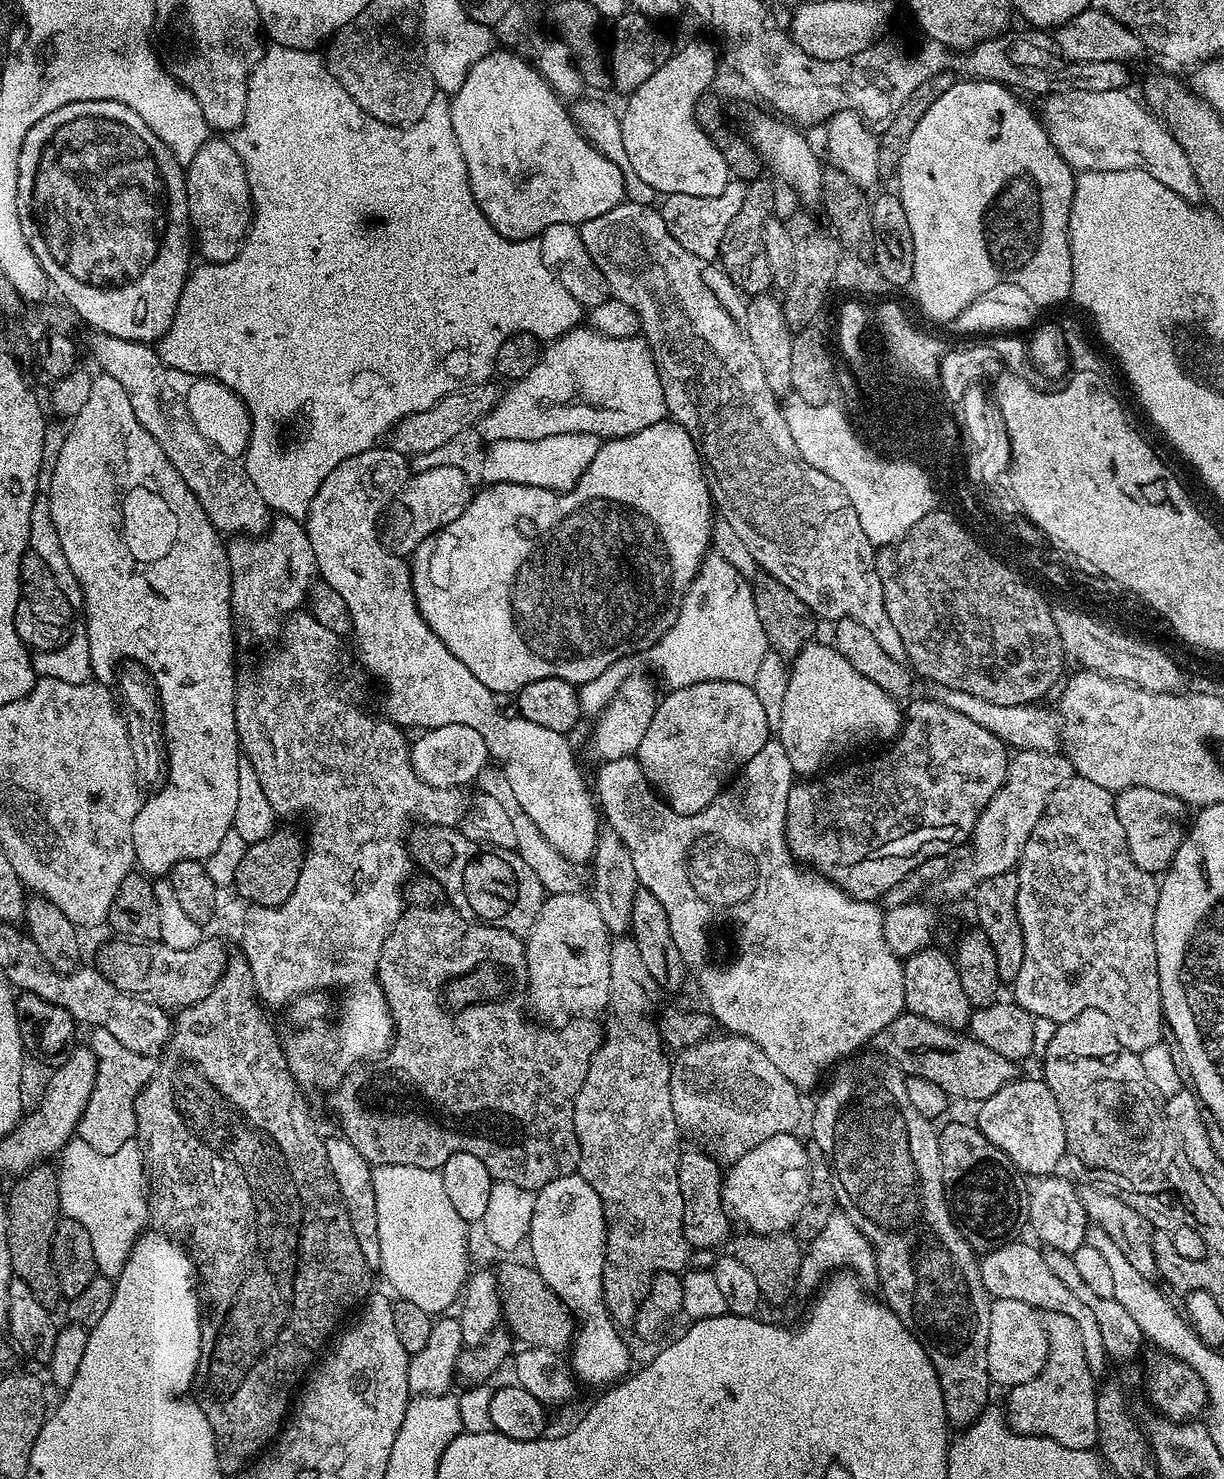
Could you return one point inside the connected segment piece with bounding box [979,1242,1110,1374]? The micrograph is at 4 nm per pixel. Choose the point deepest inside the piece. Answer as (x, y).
(1019, 1271)

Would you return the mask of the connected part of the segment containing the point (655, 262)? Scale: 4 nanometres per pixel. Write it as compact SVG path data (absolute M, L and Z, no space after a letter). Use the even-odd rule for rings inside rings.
M631 202L619 204L614 206L614 210L606 210L606 214L598 214L598 218L590 218L586 223L579 225L579 230L582 242L594 262L594 266L598 266L598 270L602 270L602 274L606 278L609 293L615 299L626 302L626 306L630 306L638 314L643 339L648 341L648 348L652 352L658 370L658 378L662 382L662 394L668 407L668 416L677 424L682 425L686 434L690 434L690 438L694 442L696 453L700 456L700 463L704 466L704 477L708 480L708 489L712 495L715 511L724 516L726 522L730 522L730 526L734 526L738 538L742 538L742 542L746 542L746 546L750 549L752 557L756 559L757 565L767 575L774 577L786 590L796 594L800 601L808 607L808 611L812 613L813 617L829 616L829 621L832 622L842 619L858 622L862 626L866 626L866 630L870 630L870 634L874 634L878 646L882 646L882 650L886 650L886 654L890 658L903 661L905 654L902 638L898 638L898 630L894 630L894 622L890 622L890 614L886 614L886 606L882 598L882 582L878 578L878 570L876 569L877 549L870 542L870 538L866 538L866 530L862 530L862 522L858 522L858 514L854 510L850 498L846 498L846 490L838 492L836 510L832 510L828 516L822 516L822 506L818 510L816 508L810 510L810 506L798 498L798 492L790 490L792 488L790 484L784 486L782 472L790 470L790 468L784 468L786 464L782 462L782 460L786 460L784 458L786 452L776 452L776 448L788 448L790 426L786 426L783 407L779 403L776 405L777 395L772 393L770 386L766 386L766 374L762 374L762 362L758 362L758 357L754 354L754 346L750 346L750 338L744 332L742 317L746 304L741 299L740 289L724 273L723 268L698 254L690 254L690 250L686 250L686 246L679 244L674 238L674 234L670 234L670 230L666 230L666 222L651 204L633 204Z

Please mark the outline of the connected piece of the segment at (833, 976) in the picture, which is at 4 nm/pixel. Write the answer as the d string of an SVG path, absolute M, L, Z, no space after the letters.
M769 738L766 746L746 762L746 766L740 769L738 775L725 787L723 792L718 793L714 802L706 806L698 814L683 816L672 808L668 807L648 785L648 780L642 774L636 759L630 756L614 758L603 761L596 772L596 788L594 784L594 796L598 801L599 811L606 819L607 827L612 828L626 842L626 850L630 852L630 859L634 862L634 874L639 887L650 890L658 902L662 902L662 910L666 910L666 918L670 922L670 934L678 946L678 950L683 952L685 957L700 956L704 952L704 947L708 944L708 927L712 924L712 915L715 912L732 911L732 916L740 920L740 925L736 928L736 948L740 953L736 956L733 964L728 964L724 972L720 968L704 968L700 972L700 988L704 991L704 1000L707 1011L713 1021L720 1024L721 1029L732 1034L739 1034L750 1038L774 1062L774 1066L783 1068L789 1073L795 1072L820 1072L823 1068L831 1066L835 1060L840 1060L843 1056L848 1056L851 1052L856 1052L864 1043L871 1041L894 1018L898 1018L904 1007L904 965L901 957L893 956L891 950L886 946L886 938L882 934L882 922L884 912L879 903L871 900L856 900L853 896L848 896L837 884L830 882L825 876L811 870L805 870L797 861L793 860L786 842L786 798L790 794L794 783L794 773L790 766L790 758L786 758L786 750L782 750L779 739Z

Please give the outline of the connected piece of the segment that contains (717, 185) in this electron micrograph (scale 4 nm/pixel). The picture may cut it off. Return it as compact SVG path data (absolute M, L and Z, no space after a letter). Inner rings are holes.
M692 40L680 49L675 49L638 90L627 93L624 112L619 113L622 126L622 142L626 145L626 155L630 158L630 166L634 166L634 174L646 182L658 194L698 194L713 196L726 190L730 173L722 154L714 146L714 142L698 126L694 106L703 92L713 87L712 79L716 76L716 52L704 40Z

